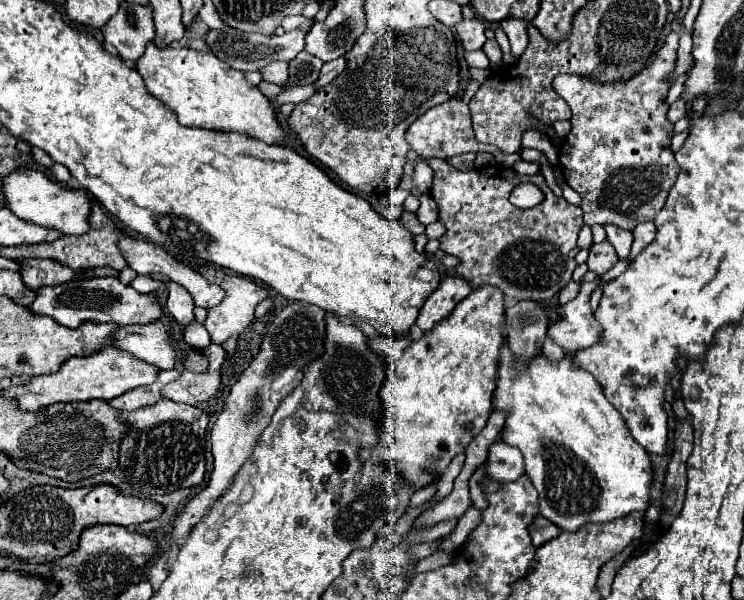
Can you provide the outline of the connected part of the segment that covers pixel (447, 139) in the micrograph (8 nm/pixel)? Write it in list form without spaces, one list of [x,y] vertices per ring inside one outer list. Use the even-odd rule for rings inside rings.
[[[452,97],[450,101],[428,109],[424,115],[420,115],[406,131],[406,139],[412,145],[412,149],[422,157],[422,159],[448,159],[454,155],[462,155],[462,153],[478,153],[478,151],[486,151],[486,145],[478,143],[474,137],[474,129],[472,129],[472,117],[470,117],[470,109],[468,105],[460,99],[460,97]]]

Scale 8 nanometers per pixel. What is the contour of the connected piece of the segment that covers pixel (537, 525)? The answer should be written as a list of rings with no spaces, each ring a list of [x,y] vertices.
[[[538,515],[538,519],[534,519],[534,523],[530,525],[530,537],[532,537],[532,541],[534,541],[536,547],[544,545],[546,541],[550,541],[550,539],[554,539],[554,537],[558,537],[558,535],[560,535],[560,529],[558,529],[554,523],[550,523],[548,519],[542,519],[540,515]]]

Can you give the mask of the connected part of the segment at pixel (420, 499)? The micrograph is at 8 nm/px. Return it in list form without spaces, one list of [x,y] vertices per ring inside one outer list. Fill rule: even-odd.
[[[430,483],[430,485],[422,487],[422,489],[418,489],[418,491],[414,493],[414,497],[412,497],[412,505],[410,505],[410,507],[422,505],[422,503],[428,501],[430,497],[434,497],[434,493],[436,493],[436,483]]]

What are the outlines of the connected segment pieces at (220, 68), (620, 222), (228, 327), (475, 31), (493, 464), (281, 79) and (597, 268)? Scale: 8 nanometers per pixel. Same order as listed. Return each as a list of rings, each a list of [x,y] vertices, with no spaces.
[[[152,43],[138,59],[136,71],[142,75],[148,91],[178,113],[178,121],[182,125],[210,131],[236,131],[268,145],[284,145],[288,141],[288,135],[280,127],[270,99],[262,95],[258,87],[250,85],[242,71],[232,69],[214,53],[202,55],[194,49],[172,47],[156,49]]]
[[[670,33],[664,45],[658,49],[656,59],[642,69],[636,77],[624,83],[592,83],[590,79],[578,75],[558,75],[554,79],[554,91],[564,97],[570,105],[572,125],[570,133],[562,140],[559,149],[559,164],[563,178],[582,197],[584,223],[614,223],[622,229],[632,231],[642,221],[654,221],[658,211],[664,207],[668,191],[672,189],[680,169],[670,149],[672,125],[666,119],[668,105],[664,103],[668,85],[666,77],[674,69],[674,59],[678,51],[678,35]]]
[[[200,267],[200,273],[220,285],[224,291],[226,291],[226,297],[220,305],[216,305],[214,309],[208,309],[208,317],[206,317],[206,327],[208,327],[208,333],[212,337],[212,343],[224,343],[228,341],[232,335],[238,335],[242,333],[252,321],[254,321],[254,309],[260,301],[264,301],[268,297],[268,291],[264,285],[252,281],[252,279],[246,279],[246,277],[240,277],[240,275],[228,275],[226,269],[216,269],[216,267]]]
[[[462,19],[458,25],[456,25],[456,31],[460,35],[460,41],[462,41],[462,47],[466,51],[472,51],[472,49],[482,49],[482,45],[486,43],[486,37],[484,37],[484,23],[480,19]]]
[[[500,441],[496,447],[488,449],[488,463],[484,471],[496,481],[514,481],[524,473],[524,457],[516,447]]]
[[[276,61],[276,63],[266,65],[266,67],[262,69],[262,77],[264,77],[264,81],[279,86],[286,85],[286,81],[288,81],[288,62]]]
[[[602,241],[602,243],[594,243],[590,247],[590,257],[586,261],[588,269],[594,271],[598,277],[604,275],[606,271],[610,271],[618,261],[618,255],[614,251],[614,247],[610,245],[610,241]]]

